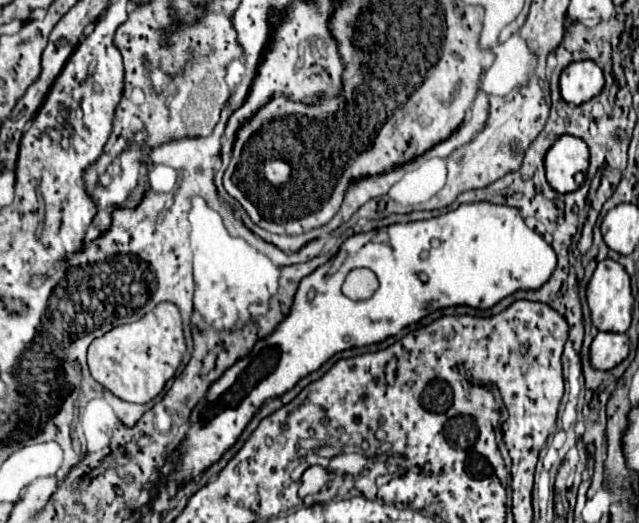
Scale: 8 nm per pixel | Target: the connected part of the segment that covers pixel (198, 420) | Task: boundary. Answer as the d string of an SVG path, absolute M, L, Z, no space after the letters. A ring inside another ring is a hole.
M487 201L465 203L433 219L395 223L381 231L375 229L349 237L333 259L317 267L299 283L291 311L275 327L275 331L259 339L249 355L237 359L217 381L213 381L207 395L193 407L189 417L189 429L177 445L177 459L173 459L171 471L159 479L155 497L165 493L169 499L175 499L175 495L185 483L201 477L205 469L217 463L223 453L235 445L243 429L249 425L253 415L267 399L281 397L283 393L293 389L299 379L317 371L335 353L351 347L379 343L399 333L403 327L417 323L425 315L443 307L469 305L475 309L489 309L517 289L539 289L551 277L555 265L557 257L553 247L539 233L535 233L523 223L517 209ZM353 269L371 269L377 275L379 287L365 301L353 301L341 293L341 285Z

